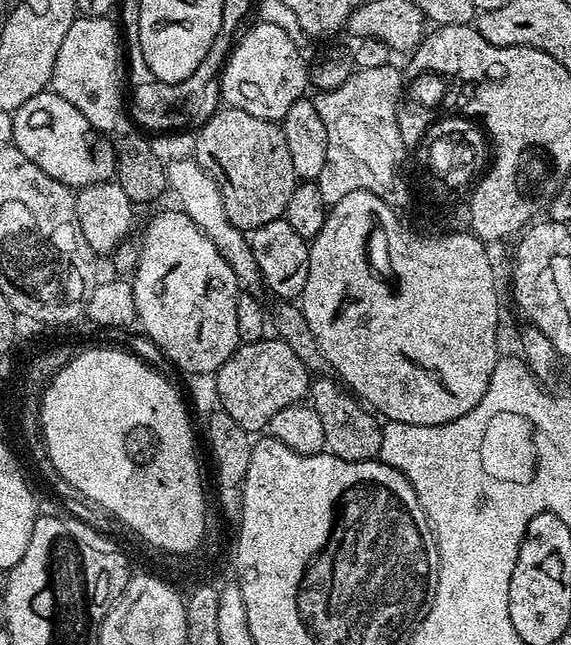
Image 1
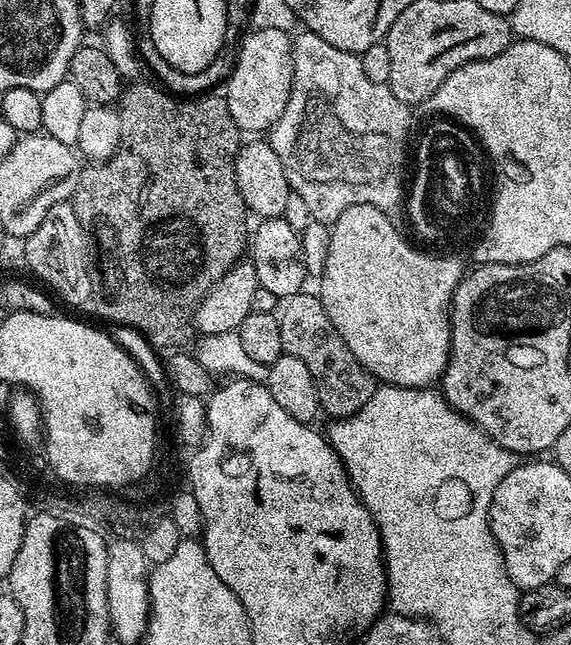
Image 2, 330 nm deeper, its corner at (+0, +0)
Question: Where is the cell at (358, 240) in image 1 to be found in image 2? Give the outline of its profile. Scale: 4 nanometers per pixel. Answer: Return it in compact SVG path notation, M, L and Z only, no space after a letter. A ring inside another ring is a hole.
M350 206L350 210L342 210L342 214L330 225L330 255L326 258L326 270L323 276L319 277L318 295L322 306L326 306L326 314L330 317L330 322L334 322L334 330L342 334L342 342L350 346L350 354L362 362L362 366L380 384L397 384L403 388L418 388L421 386L432 386L439 381L444 374L444 368L448 365L448 351L450 350L450 338L452 337L452 295L460 284L460 279L466 275L466 267L456 256L431 256L428 252L419 252L416 248L411 248L404 241L404 236L399 232L397 225L382 210L374 206Z

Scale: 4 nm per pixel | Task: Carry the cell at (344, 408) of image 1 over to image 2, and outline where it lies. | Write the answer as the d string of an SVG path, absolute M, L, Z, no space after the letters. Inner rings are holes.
M305 290L283 297L278 304L277 320L284 355L302 358L302 362L306 362L316 383L320 407L325 413L329 412L329 417L352 416L370 402L378 386L377 381L362 366L362 362L350 354L350 346L346 346L346 342L342 342L342 334L334 330L334 322L330 322L326 306L322 306L315 291Z

